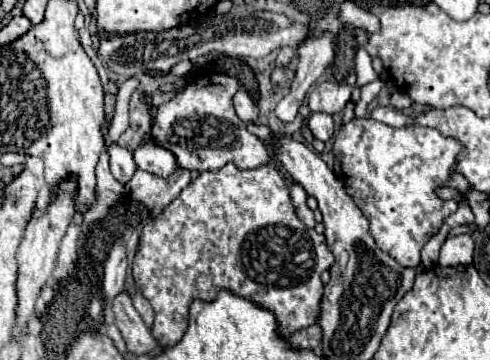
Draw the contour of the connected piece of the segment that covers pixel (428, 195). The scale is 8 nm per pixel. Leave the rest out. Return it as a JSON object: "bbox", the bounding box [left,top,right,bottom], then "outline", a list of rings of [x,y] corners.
{"bbox":[332,118,470,266],"outline":[[[362,118],[350,120],[338,132],[332,152],[344,172],[346,192],[368,218],[370,236],[376,240],[376,246],[400,266],[420,266],[422,246],[458,210],[458,200],[442,200],[436,190],[448,186],[466,200],[470,182],[454,170],[462,150],[464,146],[458,140],[418,124],[392,128],[372,118]]]}

